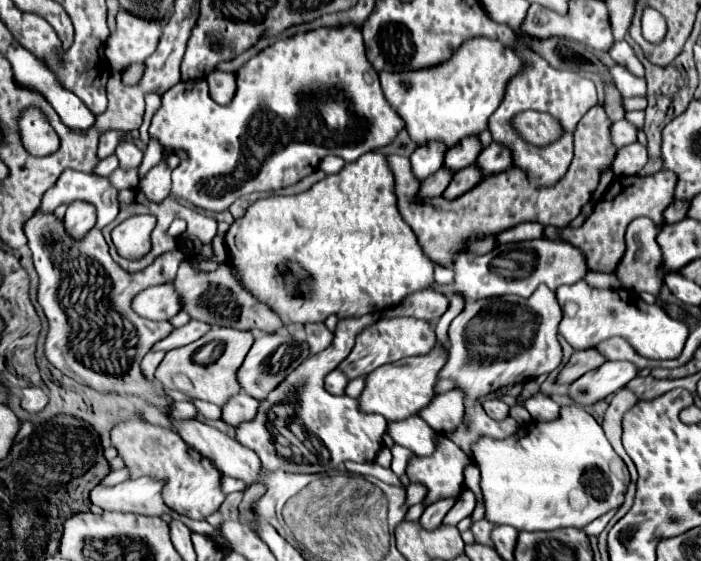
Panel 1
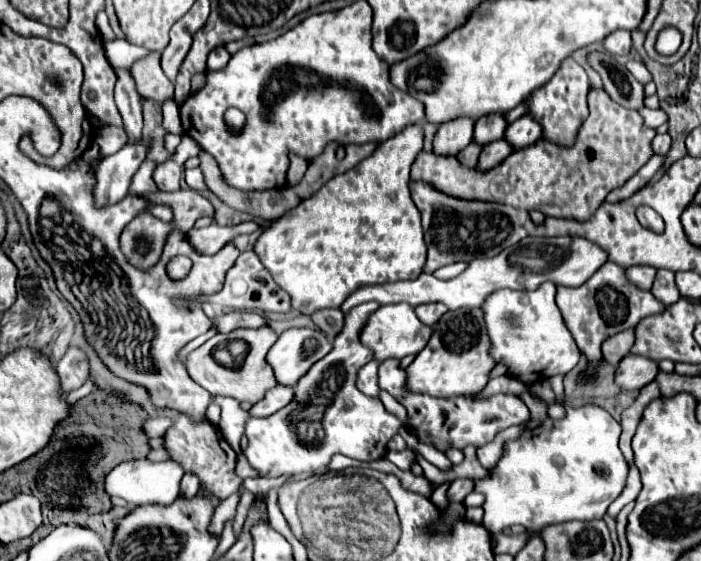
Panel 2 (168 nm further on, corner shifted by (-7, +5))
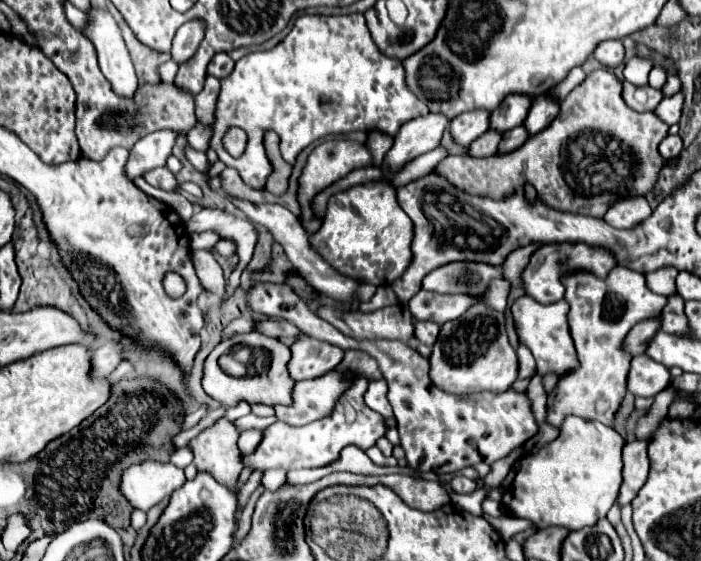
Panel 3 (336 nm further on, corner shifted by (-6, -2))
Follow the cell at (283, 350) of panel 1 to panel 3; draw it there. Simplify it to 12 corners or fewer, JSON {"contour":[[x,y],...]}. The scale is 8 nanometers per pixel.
{"contour":[[310,336],[292,344],[296,382],[334,370],[342,348]]}

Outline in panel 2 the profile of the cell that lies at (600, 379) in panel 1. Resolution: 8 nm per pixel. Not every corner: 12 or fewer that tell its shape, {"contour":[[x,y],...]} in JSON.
{"contour":[[627,355],[615,369],[623,391],[651,383],[659,367],[639,355]]}

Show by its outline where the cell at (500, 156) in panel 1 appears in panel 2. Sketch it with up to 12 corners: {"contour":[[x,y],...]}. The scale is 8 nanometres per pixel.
{"contour":[[529,115],[507,127],[513,149],[541,139],[541,127]]}

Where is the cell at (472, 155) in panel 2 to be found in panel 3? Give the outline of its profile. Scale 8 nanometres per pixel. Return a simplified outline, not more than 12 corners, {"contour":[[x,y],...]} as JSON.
{"contour":[[488,130],[470,144],[472,156],[496,154],[502,132]]}

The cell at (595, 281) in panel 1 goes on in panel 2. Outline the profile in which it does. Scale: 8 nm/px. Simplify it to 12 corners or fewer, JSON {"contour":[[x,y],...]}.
{"contour":[[627,267],[627,279],[643,291],[653,285],[653,267]]}

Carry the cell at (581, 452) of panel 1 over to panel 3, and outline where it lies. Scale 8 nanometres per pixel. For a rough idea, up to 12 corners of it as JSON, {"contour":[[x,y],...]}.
{"contour":[[568,416],[520,458],[504,508],[538,528],[606,518],[622,436]]}

